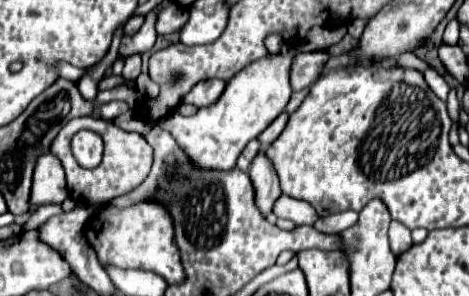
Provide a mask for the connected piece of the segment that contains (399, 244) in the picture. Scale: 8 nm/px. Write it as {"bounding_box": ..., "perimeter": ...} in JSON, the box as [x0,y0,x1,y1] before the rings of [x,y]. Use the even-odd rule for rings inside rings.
{"bounding_box":[390,220,412,256],"perimeter":[[[398,220],[390,222],[390,246],[396,256],[412,246],[411,231]]]}

